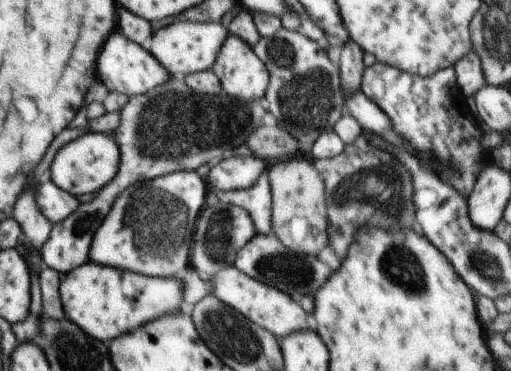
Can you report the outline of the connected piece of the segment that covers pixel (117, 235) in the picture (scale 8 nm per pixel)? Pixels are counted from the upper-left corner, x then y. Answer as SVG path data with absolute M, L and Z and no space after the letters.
M175 171L171 174L153 178L144 183L133 184L121 192L113 204L111 211L103 220L93 238L89 259L96 264L127 270L145 276L180 276L190 263L189 250L193 242L197 216L204 208L205 196L209 191L205 179L196 171Z

